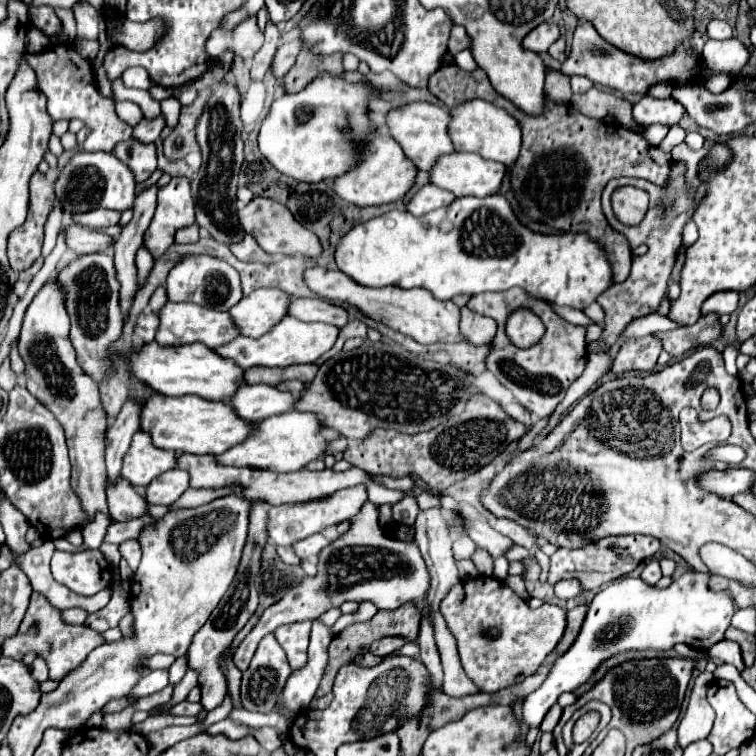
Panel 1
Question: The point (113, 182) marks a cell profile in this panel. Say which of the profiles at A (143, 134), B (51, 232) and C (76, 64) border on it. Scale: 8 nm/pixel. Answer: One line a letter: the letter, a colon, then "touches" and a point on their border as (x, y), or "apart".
A: apart
B: touches (61, 207)
C: touches (95, 151)

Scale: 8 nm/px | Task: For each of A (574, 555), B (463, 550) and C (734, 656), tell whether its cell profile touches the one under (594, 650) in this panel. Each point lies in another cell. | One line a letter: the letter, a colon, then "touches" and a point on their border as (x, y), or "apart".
A: touches (609, 583)
B: apart
C: touches (713, 644)

